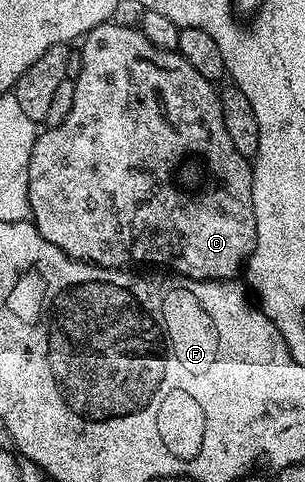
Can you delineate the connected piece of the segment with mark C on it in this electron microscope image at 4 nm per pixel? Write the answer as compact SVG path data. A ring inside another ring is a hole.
M112 21L101 23L83 36L79 46L81 46L81 68L79 68L78 71L76 68L75 78L73 79L73 84L75 85L75 101L71 104L71 113L67 113L67 117L59 125L45 127L44 130L38 134L35 145L31 149L31 161L27 169L27 177L29 178L29 204L31 205L31 221L37 226L39 233L47 241L51 241L51 245L55 245L63 253L67 253L70 259L79 259L83 263L94 263L96 267L125 269L133 265L129 263L162 263L162 265L165 266L162 268L172 269L176 274L184 275L187 279L234 278L234 276L248 264L251 253L255 249L255 241L257 240L255 209L253 208L253 169L246 155L239 153L239 149L235 149L231 137L227 134L227 125L223 125L221 96L218 88L215 86L214 80L203 77L203 73L198 73L197 70L191 69L191 65L187 65L185 58L177 54L176 51L164 51L155 45L151 45L151 41L147 41L145 34L137 27L124 27Z

